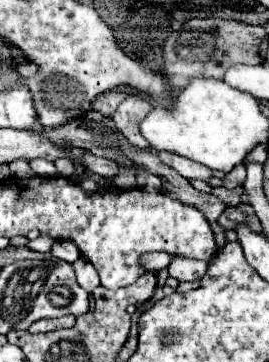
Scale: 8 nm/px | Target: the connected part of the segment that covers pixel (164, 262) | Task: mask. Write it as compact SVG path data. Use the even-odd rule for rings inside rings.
M145 253L145 255L141 257L143 267L145 267L147 271L151 271L151 273L157 273L157 271L169 267L171 261L173 261L173 255L165 255L165 253Z

